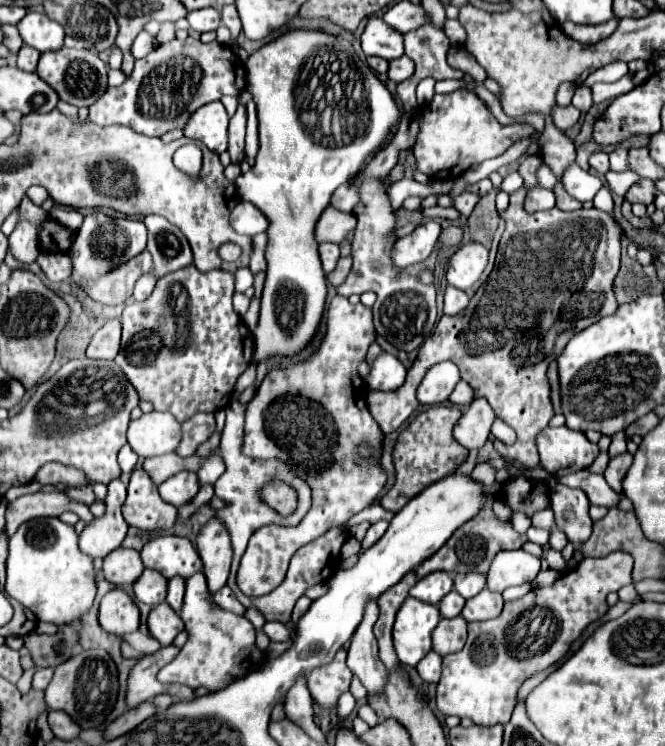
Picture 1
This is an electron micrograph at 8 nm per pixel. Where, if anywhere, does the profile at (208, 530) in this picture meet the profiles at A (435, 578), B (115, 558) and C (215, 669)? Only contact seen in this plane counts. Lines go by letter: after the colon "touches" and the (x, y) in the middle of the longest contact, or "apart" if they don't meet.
A: apart
B: apart
C: touches (206, 583)

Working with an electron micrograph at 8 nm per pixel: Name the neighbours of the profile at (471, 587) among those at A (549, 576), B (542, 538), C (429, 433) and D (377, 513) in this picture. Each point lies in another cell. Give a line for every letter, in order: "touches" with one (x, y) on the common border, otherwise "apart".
A: apart
B: apart
C: apart
D: apart

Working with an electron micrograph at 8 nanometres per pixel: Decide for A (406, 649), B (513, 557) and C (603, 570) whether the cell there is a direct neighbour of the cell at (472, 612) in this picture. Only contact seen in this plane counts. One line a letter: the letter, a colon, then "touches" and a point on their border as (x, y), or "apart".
A: apart
B: touches (493, 591)
C: touches (489, 619)

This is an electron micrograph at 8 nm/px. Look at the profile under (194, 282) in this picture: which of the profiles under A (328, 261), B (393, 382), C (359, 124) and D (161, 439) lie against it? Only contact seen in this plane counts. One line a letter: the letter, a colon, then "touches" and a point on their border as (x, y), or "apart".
A: apart
B: apart
C: touches (253, 346)
D: touches (169, 413)

